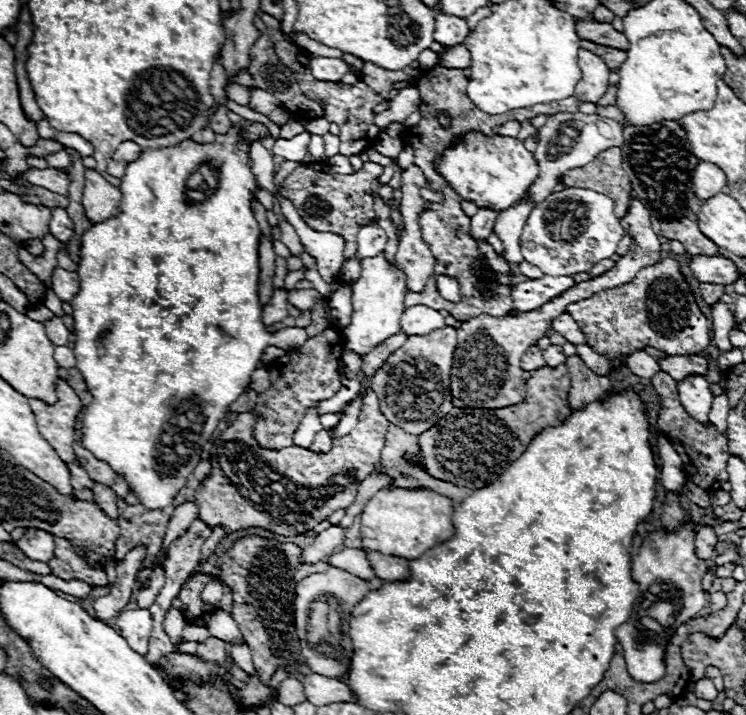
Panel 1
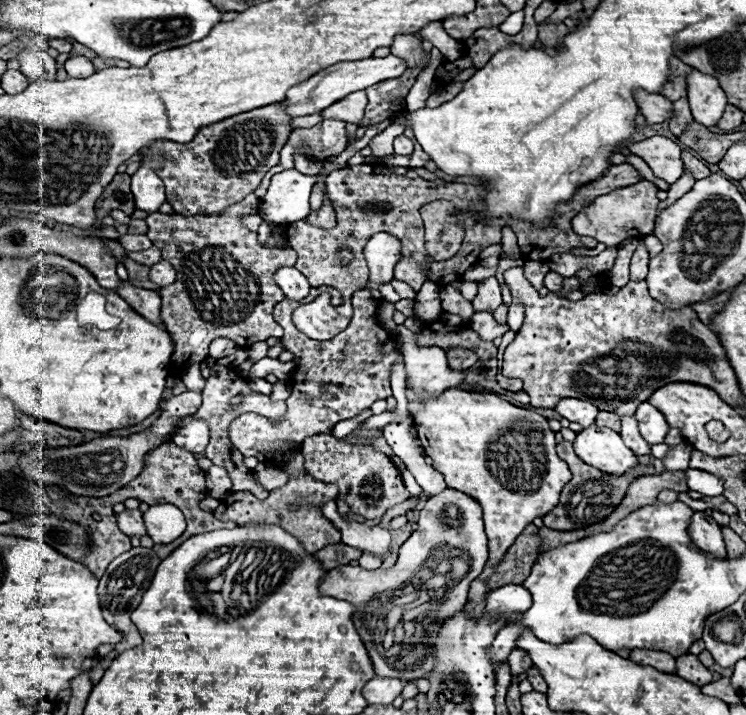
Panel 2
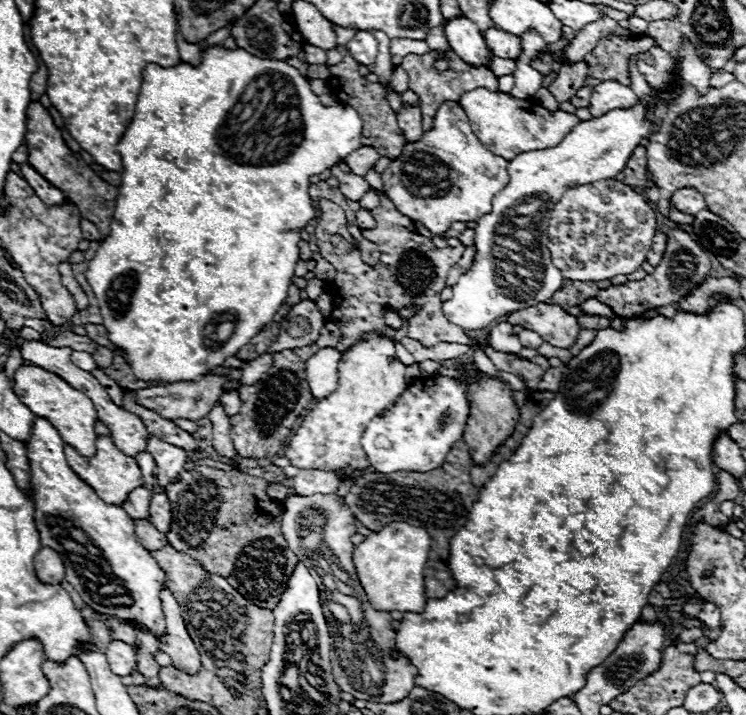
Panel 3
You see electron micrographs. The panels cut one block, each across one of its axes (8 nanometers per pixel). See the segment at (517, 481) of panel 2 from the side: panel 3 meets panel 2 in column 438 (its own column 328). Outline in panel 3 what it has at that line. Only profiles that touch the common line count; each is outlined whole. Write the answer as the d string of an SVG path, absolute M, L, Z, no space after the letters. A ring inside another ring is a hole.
M376 334L342 352L338 364L338 388L318 401L290 438L288 448L284 448L284 456L290 464L306 470L334 472L340 480L348 480L354 470L368 468L370 462L360 438L370 420L394 406L394 400L406 390L404 370L406 366L396 358L394 342Z

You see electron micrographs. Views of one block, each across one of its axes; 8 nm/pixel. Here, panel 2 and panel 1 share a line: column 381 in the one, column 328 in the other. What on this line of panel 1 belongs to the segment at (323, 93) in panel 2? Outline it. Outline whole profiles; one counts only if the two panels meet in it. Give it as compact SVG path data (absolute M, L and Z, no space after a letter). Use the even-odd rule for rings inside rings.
M324 56L308 58L308 68L316 80L326 80L326 82L340 82L342 76L348 72L348 66L344 60L324 58Z

